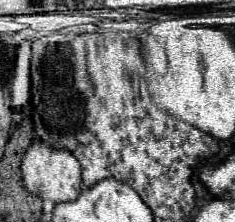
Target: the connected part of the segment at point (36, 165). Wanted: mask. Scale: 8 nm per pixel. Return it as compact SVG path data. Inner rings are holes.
M35 140L27 148L27 152L23 156L23 164L21 164L21 174L23 174L25 186L31 194L47 198L55 204L75 200L81 190L81 166L79 166L77 158L67 148L55 150L53 146L39 142L39 140Z

